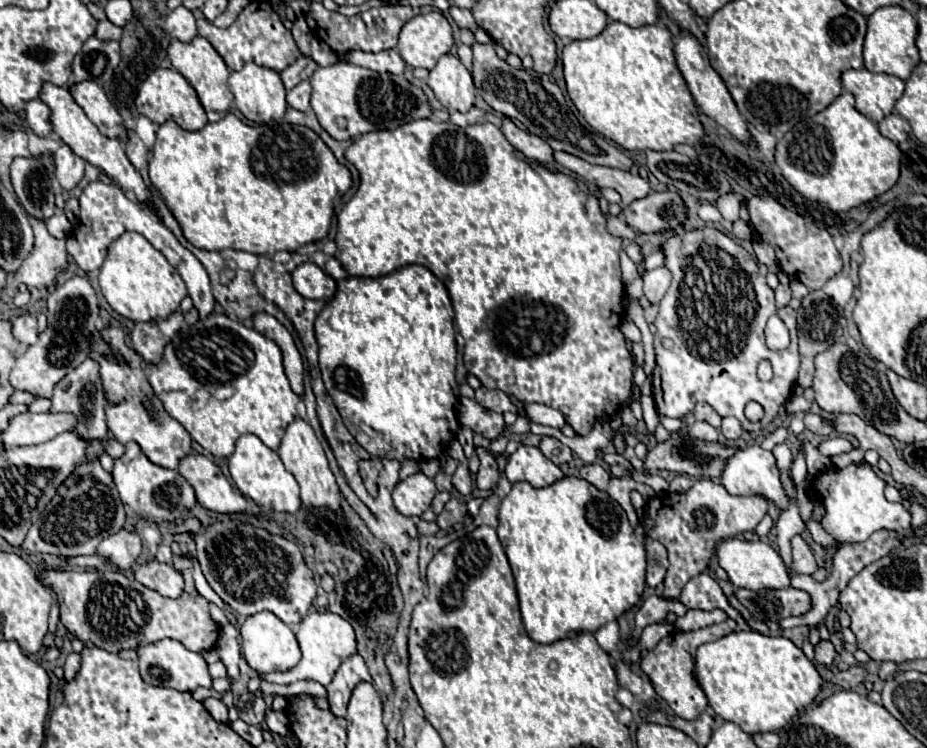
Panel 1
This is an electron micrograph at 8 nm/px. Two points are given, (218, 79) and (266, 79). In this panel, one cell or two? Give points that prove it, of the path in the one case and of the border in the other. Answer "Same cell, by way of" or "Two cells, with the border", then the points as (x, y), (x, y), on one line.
Two cells, with the border (231, 71), (230, 77), (228, 78), (228, 86), (230, 87), (230, 92), (232, 92), (232, 94), (234, 95), (233, 107)

